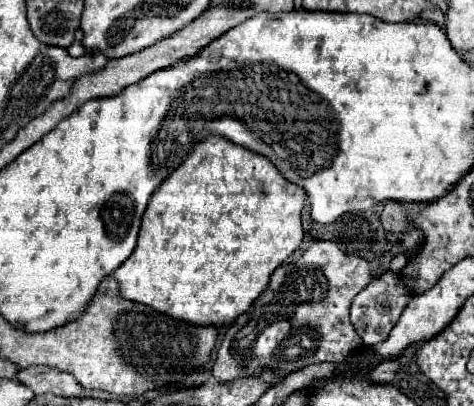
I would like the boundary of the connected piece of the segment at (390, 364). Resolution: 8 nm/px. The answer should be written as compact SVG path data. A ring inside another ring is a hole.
M391 358L387 362L383 360L375 366L375 370L371 372L369 378L371 378L371 382L377 382L377 384L389 384L395 378L397 370L399 370L399 358Z

